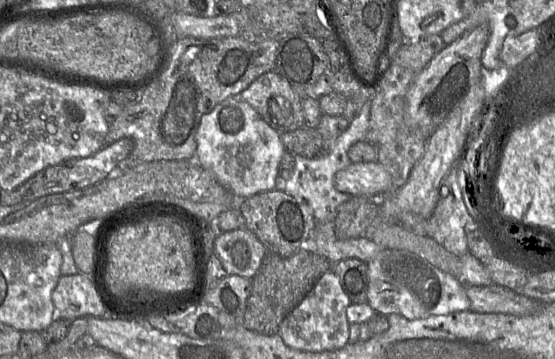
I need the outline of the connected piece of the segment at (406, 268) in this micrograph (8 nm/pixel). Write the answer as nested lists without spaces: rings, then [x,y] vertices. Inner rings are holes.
[[[382,249],[366,265],[367,304],[378,314],[399,314],[408,320],[414,320],[470,310],[466,286],[416,254],[405,250]]]

